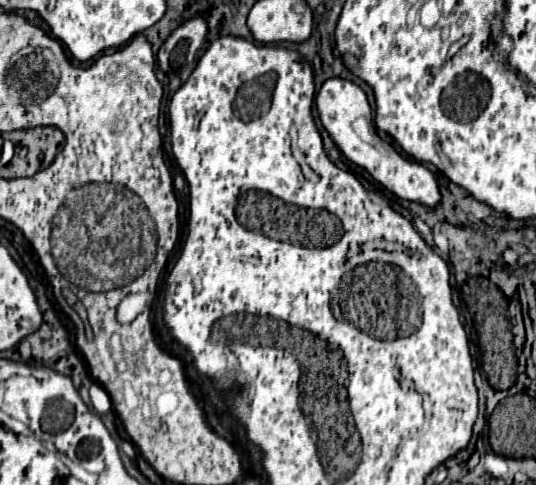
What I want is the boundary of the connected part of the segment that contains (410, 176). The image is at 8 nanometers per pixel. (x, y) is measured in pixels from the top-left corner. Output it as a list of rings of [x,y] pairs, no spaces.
[[[343,78],[325,80],[321,90],[317,92],[315,106],[323,128],[329,132],[329,136],[347,160],[365,168],[379,184],[383,184],[401,200],[417,202],[427,208],[437,208],[441,204],[441,194],[433,172],[423,164],[413,164],[411,160],[401,156],[389,142],[377,136],[377,130],[371,120],[371,106],[367,102],[365,92],[357,84]]]

